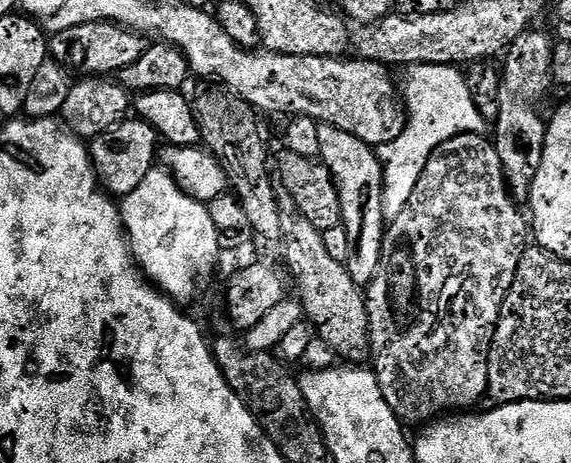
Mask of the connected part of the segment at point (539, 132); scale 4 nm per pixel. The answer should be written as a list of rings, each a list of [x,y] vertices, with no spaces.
[[[535,30],[523,31],[521,37],[513,40],[505,52],[507,60],[501,64],[501,111],[493,123],[493,142],[497,157],[501,157],[501,169],[507,182],[507,190],[510,191],[511,198],[520,205],[530,200],[537,169],[541,169],[548,120],[545,115],[543,119],[539,106],[542,105],[547,90],[553,87],[553,39],[550,34],[547,36],[545,32]]]

